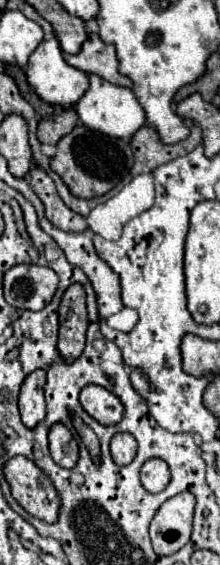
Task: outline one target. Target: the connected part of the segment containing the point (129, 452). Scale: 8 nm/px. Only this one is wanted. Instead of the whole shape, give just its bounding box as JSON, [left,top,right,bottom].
[111,433,137,467]

